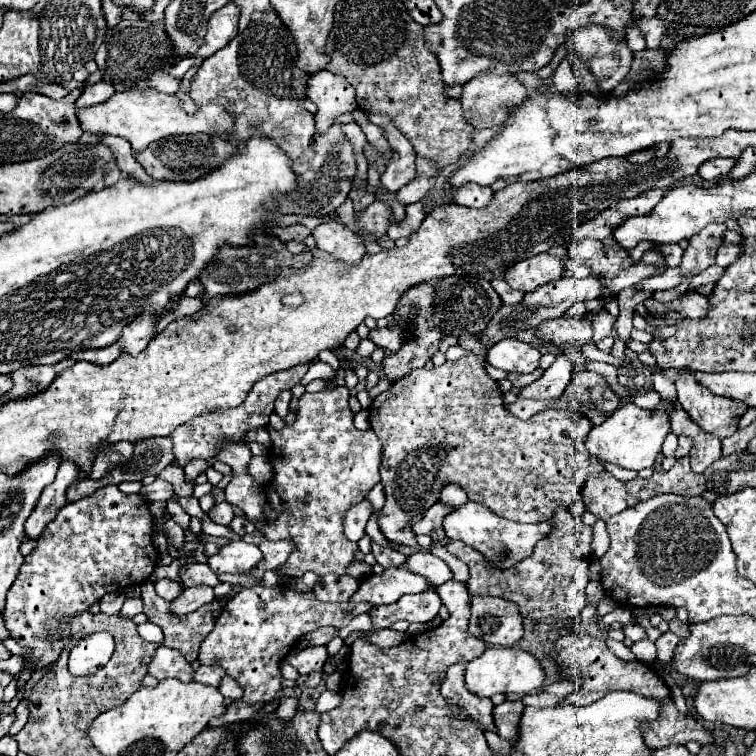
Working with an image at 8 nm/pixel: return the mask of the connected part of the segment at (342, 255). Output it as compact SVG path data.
M339 220L323 222L317 228L313 228L311 234L313 234L319 250L325 250L327 254L331 254L335 260L343 262L345 266L359 264L365 254L365 246L357 238L357 234L353 234Z

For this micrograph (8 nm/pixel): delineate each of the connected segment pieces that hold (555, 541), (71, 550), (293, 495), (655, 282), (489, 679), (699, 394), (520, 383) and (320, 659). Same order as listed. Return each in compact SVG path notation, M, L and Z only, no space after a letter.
M561 504L553 518L553 530L541 542L537 542L533 556L521 560L511 570L499 570L485 564L485 558L463 542L449 542L447 548L459 560L469 566L467 590L471 596L489 594L511 600L519 606L523 618L529 620L577 620L585 608L585 586L589 582L589 560L591 560L591 540L593 526L583 524L583 520L573 518L569 508Z
M103 486L95 490L91 496L81 498L77 502L65 504L53 522L49 522L35 546L35 550L25 556L25 562L19 570L19 576L15 578L13 586L7 592L7 606L5 606L5 622L11 632L11 636L21 644L33 648L27 662L27 670L21 674L17 686L21 688L33 674L33 670L47 666L49 662L55 662L65 646L61 642L63 638L69 638L67 628L67 616L79 614L83 610L89 610L93 602L99 602L99 598L107 592L121 592L127 586L135 586L141 582L147 582L153 574L153 568L157 564L157 550L151 542L153 534L153 518L149 512L147 502L141 494L125 494L117 486Z
M337 386L333 390L321 390L317 394L305 392L299 398L297 420L281 430L269 430L273 442L269 460L275 470L275 480L265 486L265 494L269 502L263 510L263 518L255 522L255 526L267 536L267 540L291 538L295 542L295 550L291 552L287 562L279 568L289 576L303 576L305 572L315 572L317 576L325 576L331 572L347 574L347 566L355 560L355 552L359 550L355 542L345 540L343 514L351 504L361 502L367 496L367 492L375 484L379 484L383 442L373 430L361 432L353 426L353 412L349 410L347 400L349 400L349 390L345 386Z
M679 266L677 268L669 268L665 274L661 276L655 276L651 280L645 282L645 288L647 290L671 290L675 286L679 286L683 282L683 276L681 276L681 270Z
M487 648L477 660L471 660L465 670L465 684L469 692L479 698L491 698L493 694L507 694L507 692L531 692L543 686L543 670L535 656L519 648Z
M687 370L675 380L679 404L689 412L691 420L699 424L705 432L719 438L731 436L737 428L737 418L747 410L739 400L729 400L709 392L703 384L693 380L693 374Z
M537 368L537 370L533 370L533 372L529 372L529 374L509 374L507 378L513 382L513 386L517 386L517 388L525 388L525 386L529 386L531 382L539 380L543 372L545 372L543 368Z
M307 646L297 654L291 654L285 658L285 662L289 662L293 668L297 668L299 674L307 676L313 670L321 670L323 664L327 662L329 652L327 646Z

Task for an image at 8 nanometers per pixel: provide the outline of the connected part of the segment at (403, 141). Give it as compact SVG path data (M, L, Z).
M367 114L367 118L369 118L369 122L377 124L383 130L383 134L395 154L389 160L387 170L381 174L381 184L387 190L397 192L401 186L405 186L409 180L415 178L417 154L413 152L413 146L409 144L409 140L401 132L397 132L393 118L389 118L387 114Z

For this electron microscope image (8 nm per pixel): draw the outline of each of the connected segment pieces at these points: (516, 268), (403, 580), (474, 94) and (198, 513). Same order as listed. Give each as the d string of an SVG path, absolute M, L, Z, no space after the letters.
M545 252L513 264L505 272L505 280L515 290L531 292L551 280L561 278L563 270L565 270L565 262L559 256L551 256Z
M405 566L383 570L381 574L371 574L361 580L359 590L351 596L353 602L371 602L373 606L379 604L393 604L403 594L419 594L429 588L429 580L409 572Z
M481 72L463 86L461 104L463 104L465 116L469 118L469 124L475 126L477 130L483 130L483 128L501 126L509 116L509 108L521 104L525 96L527 96L527 88L513 74L497 76L491 72Z
M183 497L178 499L178 502L183 506L184 511L191 517L198 517L199 519L205 518L206 514L200 507L199 501L191 497Z

